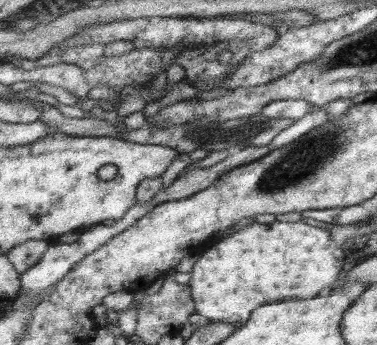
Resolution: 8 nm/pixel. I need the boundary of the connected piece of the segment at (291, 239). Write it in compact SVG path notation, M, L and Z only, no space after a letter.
M307 221L252 222L199 253L188 283L194 311L235 328L250 317L254 307L288 301L290 297L310 299L320 289L334 286L344 263L344 253L330 238L328 229Z

